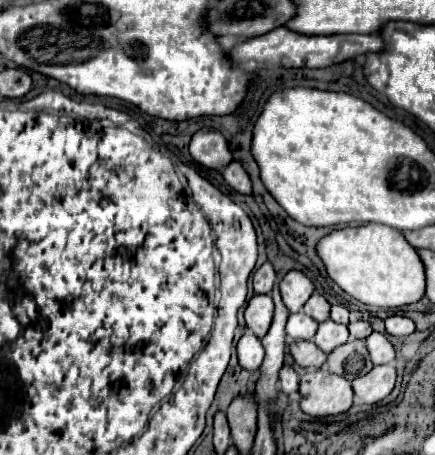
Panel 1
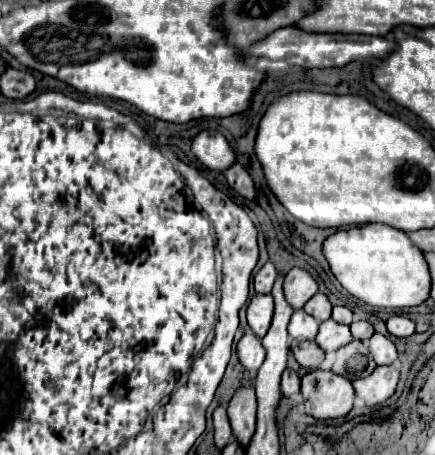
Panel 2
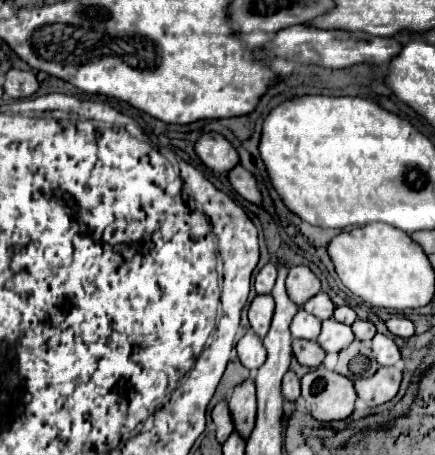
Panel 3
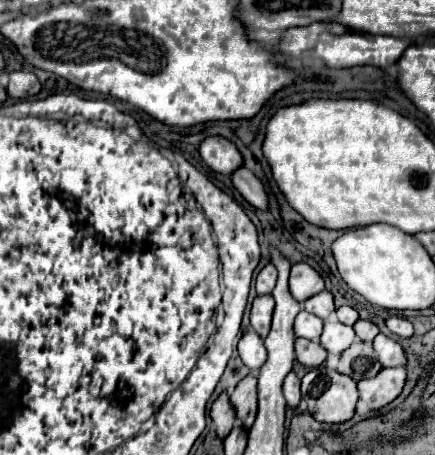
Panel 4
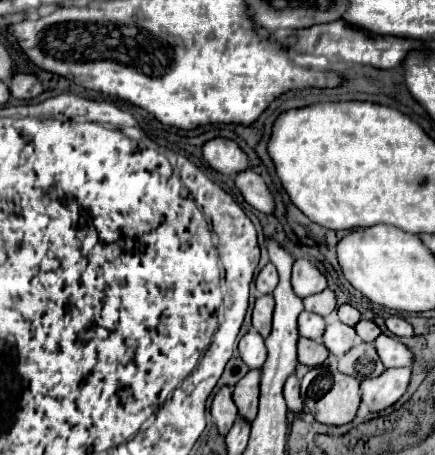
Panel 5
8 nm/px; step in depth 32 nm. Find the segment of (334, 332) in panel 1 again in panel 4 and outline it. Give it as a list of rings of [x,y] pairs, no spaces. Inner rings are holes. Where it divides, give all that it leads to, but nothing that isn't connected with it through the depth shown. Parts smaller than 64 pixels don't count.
[[[326,320],[324,322],[324,332],[320,336],[320,344],[330,352],[340,356],[340,352],[344,352],[352,342],[354,342],[356,334],[350,326],[340,324],[338,320]]]

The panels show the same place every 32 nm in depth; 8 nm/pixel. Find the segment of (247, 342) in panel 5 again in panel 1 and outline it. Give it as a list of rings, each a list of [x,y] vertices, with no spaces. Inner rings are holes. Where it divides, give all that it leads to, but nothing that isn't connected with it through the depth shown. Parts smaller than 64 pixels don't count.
[[[246,330],[242,334],[242,338],[238,340],[238,346],[236,346],[236,352],[238,352],[238,364],[244,368],[244,370],[258,370],[262,360],[264,360],[264,348],[262,348],[262,342],[250,332]]]

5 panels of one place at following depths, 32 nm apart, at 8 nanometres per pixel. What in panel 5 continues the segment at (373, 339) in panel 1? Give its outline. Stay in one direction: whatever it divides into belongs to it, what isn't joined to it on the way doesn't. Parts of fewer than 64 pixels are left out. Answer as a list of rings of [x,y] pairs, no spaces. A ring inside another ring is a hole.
[[[380,334],[376,338],[376,352],[386,368],[410,366],[410,362],[412,362],[412,352],[402,342],[398,342],[396,338],[390,338],[386,334]]]

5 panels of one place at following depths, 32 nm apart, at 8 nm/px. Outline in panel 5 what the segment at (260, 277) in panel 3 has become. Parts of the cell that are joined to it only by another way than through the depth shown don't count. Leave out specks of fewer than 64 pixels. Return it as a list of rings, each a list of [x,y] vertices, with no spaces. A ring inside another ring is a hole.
[[[266,264],[260,274],[256,276],[256,290],[258,294],[272,294],[272,290],[278,284],[278,272],[274,268],[274,264]]]

